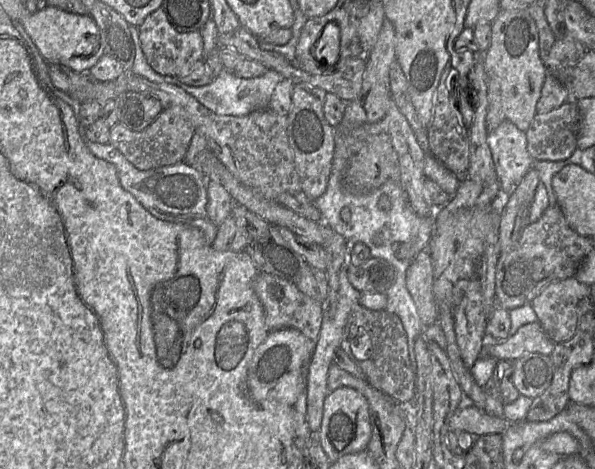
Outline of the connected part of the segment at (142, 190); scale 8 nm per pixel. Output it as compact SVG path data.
M81 125L80 135L93 155L115 166L122 187L131 193L147 211L156 218L188 225L200 230L206 242L212 245L218 227L207 215L207 177L202 172L184 161L149 170L139 170L110 143L100 144L89 141L85 137L84 129Z

